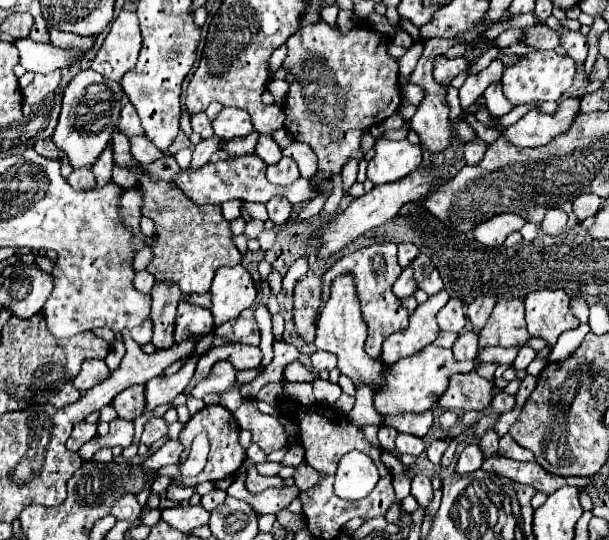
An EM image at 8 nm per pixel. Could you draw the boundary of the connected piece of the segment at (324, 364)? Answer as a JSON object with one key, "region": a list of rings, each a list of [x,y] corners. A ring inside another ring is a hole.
{"region":[[[314,352],[310,356],[310,360],[316,370],[334,370],[336,368],[336,358],[330,352]]]}

